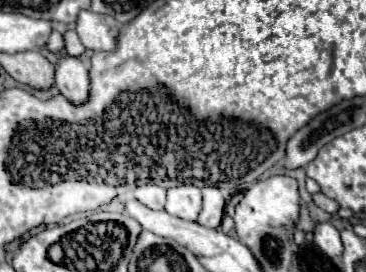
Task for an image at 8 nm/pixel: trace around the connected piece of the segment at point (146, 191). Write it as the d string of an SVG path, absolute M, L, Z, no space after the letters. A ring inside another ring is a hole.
M141 185L141 187L135 189L133 195L143 205L147 205L151 209L163 209L163 205L165 205L165 193L167 191L163 187L159 187L159 185Z

